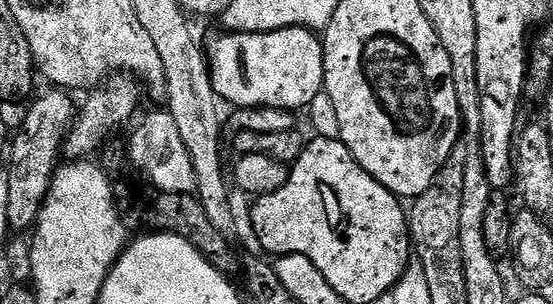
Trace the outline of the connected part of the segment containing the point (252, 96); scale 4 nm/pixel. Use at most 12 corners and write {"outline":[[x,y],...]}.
{"outline":[[308,27],[221,33],[218,100],[297,111],[325,85]]}

